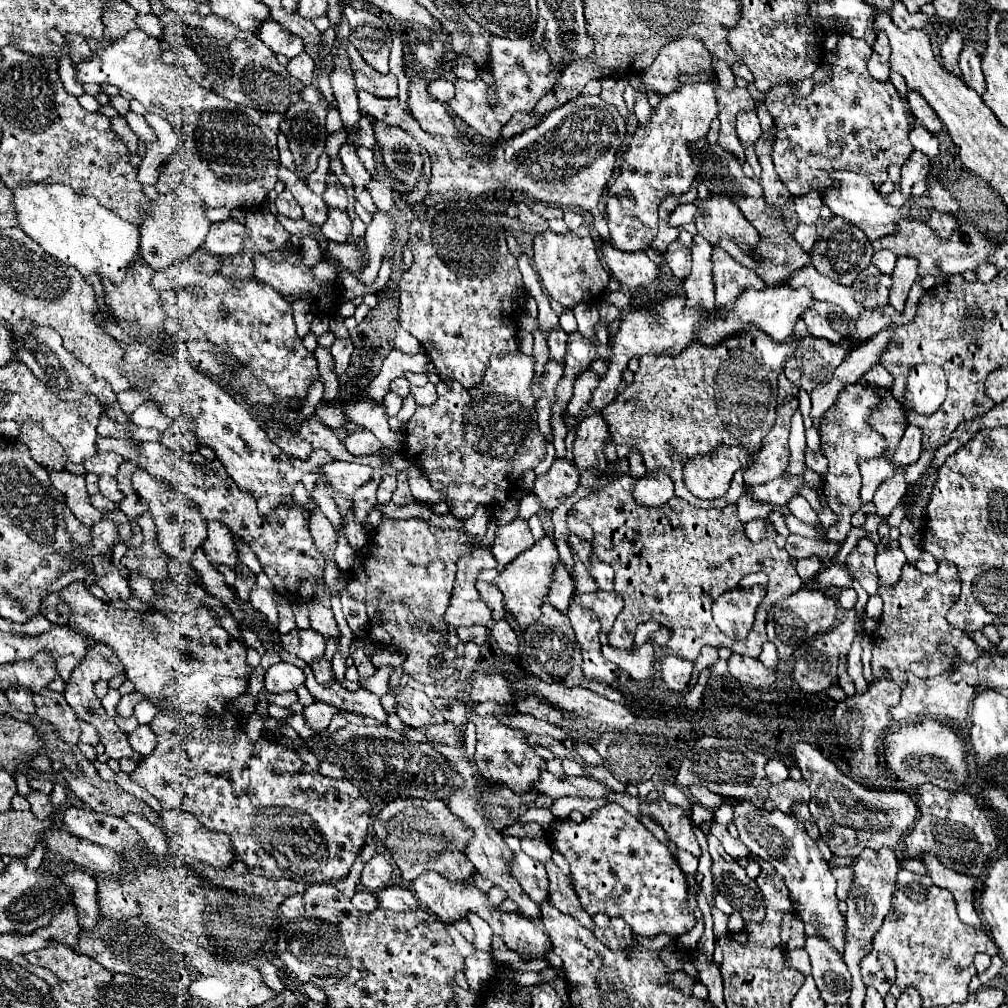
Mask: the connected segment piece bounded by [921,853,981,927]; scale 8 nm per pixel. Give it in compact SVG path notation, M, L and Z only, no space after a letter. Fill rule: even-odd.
M925 853L925 857L921 857L921 861L927 867L927 875L933 879L933 883L941 889L947 889L955 901L957 901L957 913L959 919L967 925L979 927L979 915L973 907L973 879L967 875L961 875L957 871L947 869L939 857L933 857L933 853Z

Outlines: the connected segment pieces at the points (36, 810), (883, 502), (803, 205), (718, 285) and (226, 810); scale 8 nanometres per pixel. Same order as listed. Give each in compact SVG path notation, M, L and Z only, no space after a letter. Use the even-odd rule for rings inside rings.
M33 789L25 799L31 803L31 813L33 813L37 819L45 821L45 819L49 819L49 817L53 815L53 809L51 809L51 805L49 805L49 795L45 795L43 791L35 791L35 789Z
M895 465L895 467L897 467L895 475L893 475L891 479L883 481L881 487L877 489L875 497L873 497L873 503L875 503L875 507L877 507L875 513L877 513L879 517L889 517L889 513L893 511L893 507L895 507L895 505L901 501L901 497L907 493L907 483L905 483L905 479L903 479L905 469L903 469L901 465Z
M811 191L801 197L791 197L790 201L795 203L795 211L799 215L799 219L807 225L817 223L819 219L819 211L821 211L822 199L819 197L819 191Z
M713 249L713 281L715 281L715 305L731 305L745 289L765 289L765 283L753 269L737 263L727 251Z
M75 581L61 589L59 599L71 609L69 627L97 643L109 645L123 661L125 675L135 683L137 691L145 693L155 705L177 709L183 715L183 719L169 719L161 713L151 721L149 727L157 735L157 747L137 765L137 769L131 773L131 781L145 787L153 797L159 799L163 807L181 807L195 815L209 831L227 833L231 837L235 859L245 863L253 875L275 881L291 879L303 885L333 883L349 875L351 865L365 845L373 819L373 807L351 781L323 777L319 771L313 771L309 765L301 763L295 751L285 749L277 741L263 737L257 743L249 741L241 719L225 707L225 697L233 699L245 691L247 649L221 627L219 619L215 619L207 609L197 609L193 613L171 611L169 627L167 611L151 607L145 611L109 607L89 591L85 581ZM187 733L193 733L197 739L185 739Z

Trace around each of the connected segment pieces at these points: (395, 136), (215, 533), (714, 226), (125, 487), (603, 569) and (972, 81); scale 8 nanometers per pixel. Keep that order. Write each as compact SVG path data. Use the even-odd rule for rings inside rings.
M377 121L373 130L385 167L395 173L397 181L403 183L405 189L413 189L413 185L423 175L419 143L403 129L389 127L381 121Z
M207 521L207 527L209 527L209 535L203 545L205 555L215 559L217 563L235 567L239 557L237 557L237 549L235 549L231 531L225 525L221 525L221 521Z
M711 193L711 199L695 199L693 205L705 213L703 217L695 217L695 225L697 233L709 243L717 243L721 235L727 235L745 253L759 243L757 229L741 215L741 209L729 197Z
M125 461L125 463L119 467L117 483L119 483L119 489L121 489L125 495L133 495L133 493L135 493L133 485L131 485L131 475L133 475L133 471L135 471L135 467L133 467L129 461Z
M591 553L589 563L591 563L591 577L595 579L597 587L601 591L613 591L613 569L611 569L611 565L601 561L595 553Z
M965 47L959 57L959 67L961 67L961 79L965 81L965 85L975 89L979 95L983 95L985 93L985 79L981 73L979 55L975 55L975 51Z

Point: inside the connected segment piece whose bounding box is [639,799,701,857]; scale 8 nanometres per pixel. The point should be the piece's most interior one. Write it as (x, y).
(674, 820)

